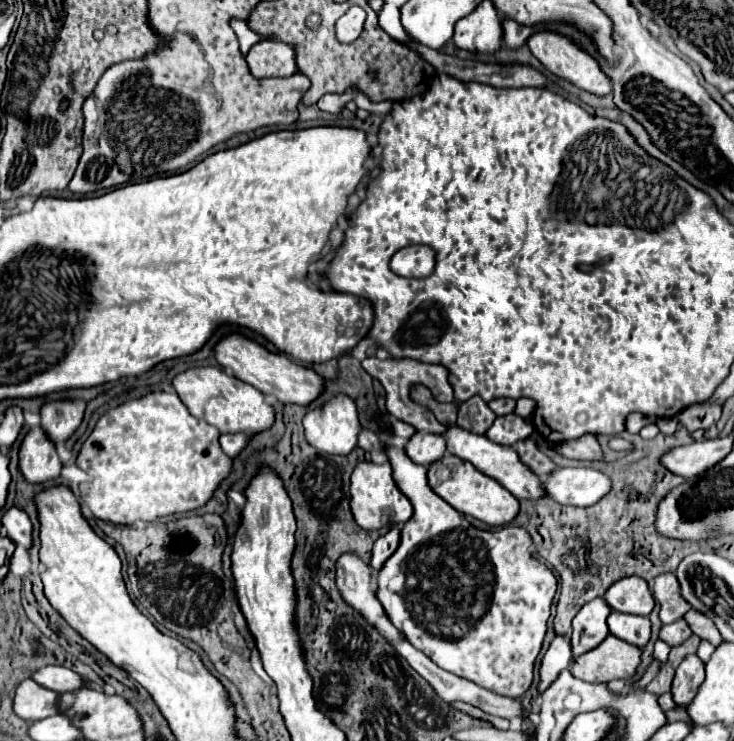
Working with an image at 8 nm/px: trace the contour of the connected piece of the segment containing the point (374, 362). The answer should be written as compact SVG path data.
M365 358L361 364L373 378L377 378L383 384L383 388L387 392L387 412L391 416L415 426L417 430L425 430L425 432L433 432L433 434L445 434L445 426L433 416L433 412L429 412L425 406L415 404L409 398L409 388L411 388L411 384L425 384L439 402L453 402L455 398L453 398L453 388L451 388L451 384L447 380L449 378L447 368L443 368L441 364L423 364L423 362L393 360L393 358L387 358L387 360Z

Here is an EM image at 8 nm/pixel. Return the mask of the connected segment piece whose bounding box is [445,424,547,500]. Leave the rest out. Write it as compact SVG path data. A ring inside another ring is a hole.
M453 424L449 426L447 434L447 450L455 456L459 456L461 460L467 460L471 462L477 470L481 470L483 474L495 478L499 484L503 484L503 488L507 488L515 498L519 500L539 500L539 498L545 498L547 496L547 490L543 486L543 480L531 470L527 468L527 464L523 464L519 460L519 454L513 446L501 446L501 444L495 444L491 442L487 436L479 436L479 434L473 434L473 432L467 432L467 430L461 430L461 428L455 428Z

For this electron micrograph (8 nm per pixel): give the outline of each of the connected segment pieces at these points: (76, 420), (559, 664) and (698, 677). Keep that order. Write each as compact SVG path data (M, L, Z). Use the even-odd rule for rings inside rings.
M55 400L47 402L41 412L41 428L45 430L47 438L53 444L65 442L73 436L73 432L81 426L83 422L83 412L85 412L85 402L83 400Z
M557 636L549 650L545 652L543 660L541 660L541 666L539 666L539 684L537 684L537 690L539 694L545 692L553 682L555 678L561 674L561 670L569 668L571 664L571 646L569 646L569 638L563 638L563 636Z
M697 654L685 656L675 672L675 680L673 680L673 688L671 688L673 700L679 706L691 704L691 700L697 696L697 690L703 684L703 680L705 680L705 662Z

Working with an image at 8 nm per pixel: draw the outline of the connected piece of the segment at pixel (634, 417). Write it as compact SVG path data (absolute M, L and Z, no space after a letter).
M631 414L631 416L627 416L627 420L625 420L625 428L627 428L627 432L631 432L631 434L639 434L639 430L645 426L645 424L649 424L651 422L651 418L647 418L647 416L643 416L643 414Z

